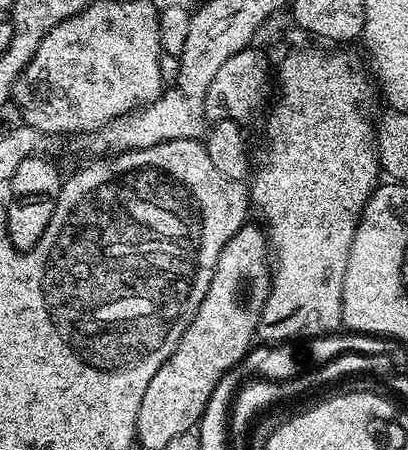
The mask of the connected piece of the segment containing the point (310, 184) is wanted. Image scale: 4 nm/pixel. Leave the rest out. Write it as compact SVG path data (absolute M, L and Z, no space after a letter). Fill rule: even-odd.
M309 46L306 50L293 50L281 63L275 66L275 94L277 90L277 103L273 106L273 111L269 114L269 119L265 122L265 138L269 141L269 151L265 154L265 159L261 163L256 163L251 174L251 185L249 186L249 201L259 213L265 217L263 221L264 229L270 247L275 251L275 261L271 266L271 285L269 295L261 309L259 324L257 325L257 338L265 344L289 344L292 338L306 338L312 340L322 336L332 335L332 330L342 329L343 323L341 313L343 312L343 276L347 272L347 260L349 259L349 249L353 243L353 237L357 231L357 223L361 220L361 213L367 204L367 200L372 196L374 190L379 185L379 159L377 156L377 143L375 141L375 122L365 115L365 110L361 107L361 102L369 102L375 94L375 86L371 81L370 71L366 63L356 58L349 51L349 48L329 48L333 50L316 50Z

